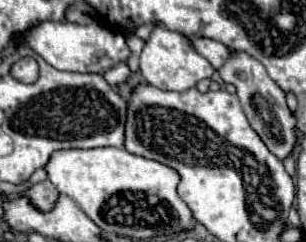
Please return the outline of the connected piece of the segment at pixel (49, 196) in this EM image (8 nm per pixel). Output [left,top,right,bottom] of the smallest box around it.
[23,180,59,212]

